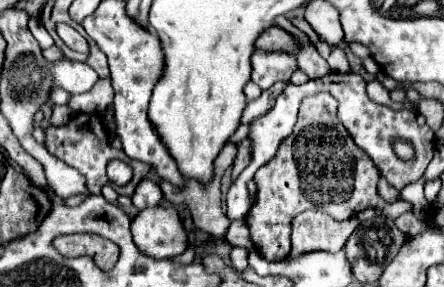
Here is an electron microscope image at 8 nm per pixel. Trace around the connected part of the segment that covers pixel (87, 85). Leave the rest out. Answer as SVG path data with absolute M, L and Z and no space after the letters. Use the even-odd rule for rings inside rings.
M68 58L52 64L52 76L54 84L68 90L70 94L88 92L98 80L98 74L88 64L72 62Z

